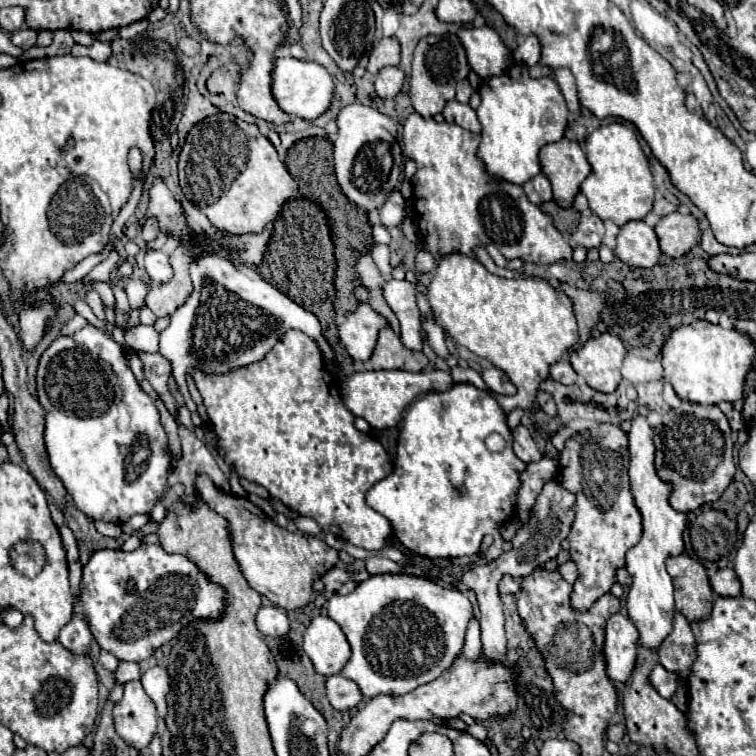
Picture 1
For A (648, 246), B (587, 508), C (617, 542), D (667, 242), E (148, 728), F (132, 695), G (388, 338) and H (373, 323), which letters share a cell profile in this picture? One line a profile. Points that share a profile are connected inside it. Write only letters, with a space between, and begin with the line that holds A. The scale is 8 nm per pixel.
A
B C
D
E F
G
H

